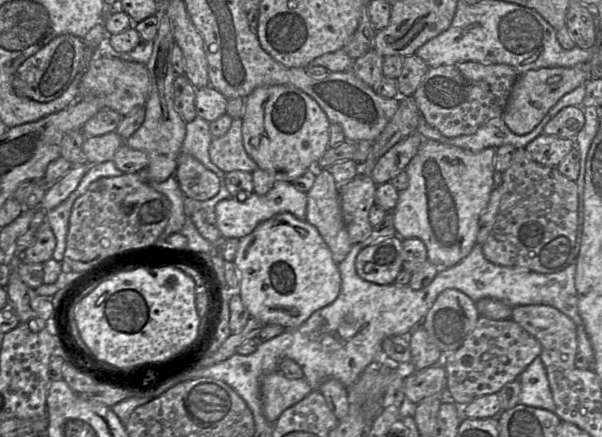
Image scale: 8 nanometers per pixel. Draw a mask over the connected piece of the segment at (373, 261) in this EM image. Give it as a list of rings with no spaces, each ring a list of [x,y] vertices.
[[[395,235],[362,249],[355,259],[360,278],[377,285],[394,283],[402,269],[402,241]]]

